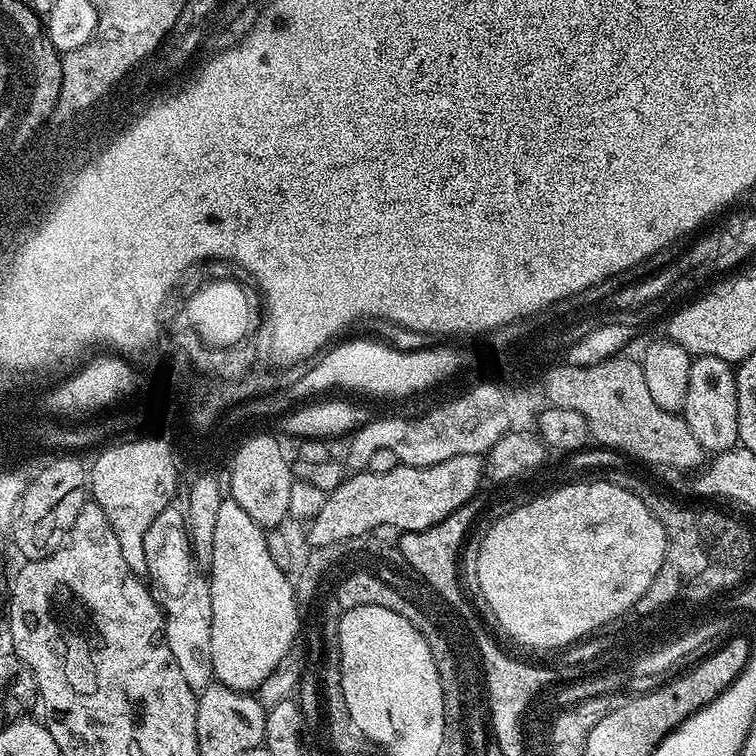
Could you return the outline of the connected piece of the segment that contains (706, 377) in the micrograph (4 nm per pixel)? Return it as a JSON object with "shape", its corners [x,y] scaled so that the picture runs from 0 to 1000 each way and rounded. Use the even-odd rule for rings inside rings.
{"shape":[[[934,470],[919,472],[915,478],[913,503],[910,505],[902,549],[909,562],[913,563],[918,579],[922,581],[923,587],[929,590],[933,599],[946,601],[972,591],[978,583],[978,577],[975,574],[975,513],[970,485],[959,479],[958,475],[952,475],[948,471]]]}

